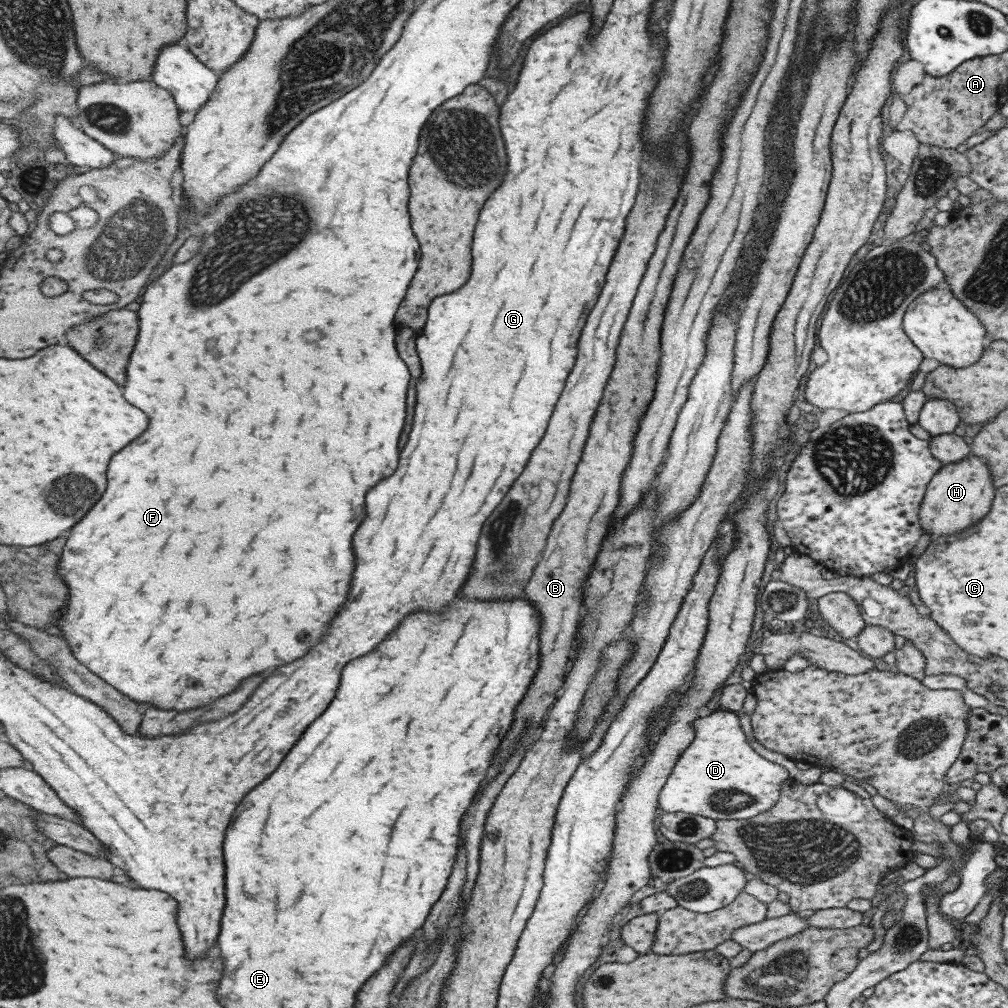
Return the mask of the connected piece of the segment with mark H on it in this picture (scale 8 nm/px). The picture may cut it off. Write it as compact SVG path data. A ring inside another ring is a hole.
M969 456L962 458L960 461L941 465L940 469L929 479L925 493L921 499L918 510L918 521L922 532L929 532L933 536L939 536L939 534L955 534L955 532L961 532L965 530L967 526L975 524L979 518L983 518L991 506L991 500L993 500L993 486L991 486L991 473L988 469L988 464L979 458L978 456Z

